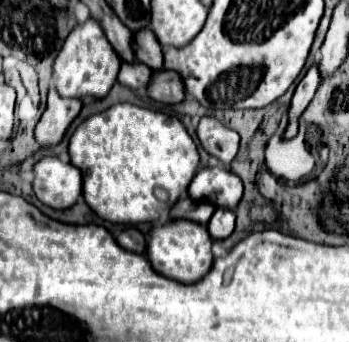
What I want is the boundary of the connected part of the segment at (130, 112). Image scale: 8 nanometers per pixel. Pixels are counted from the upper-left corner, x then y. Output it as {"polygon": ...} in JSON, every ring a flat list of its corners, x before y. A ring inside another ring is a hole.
{"polygon":[[117,103,107,111,87,117,69,139,69,157,83,173,83,197,87,205,101,219,121,225,157,221,161,211,169,209,187,191,199,163,197,145,177,117,131,103]]}

